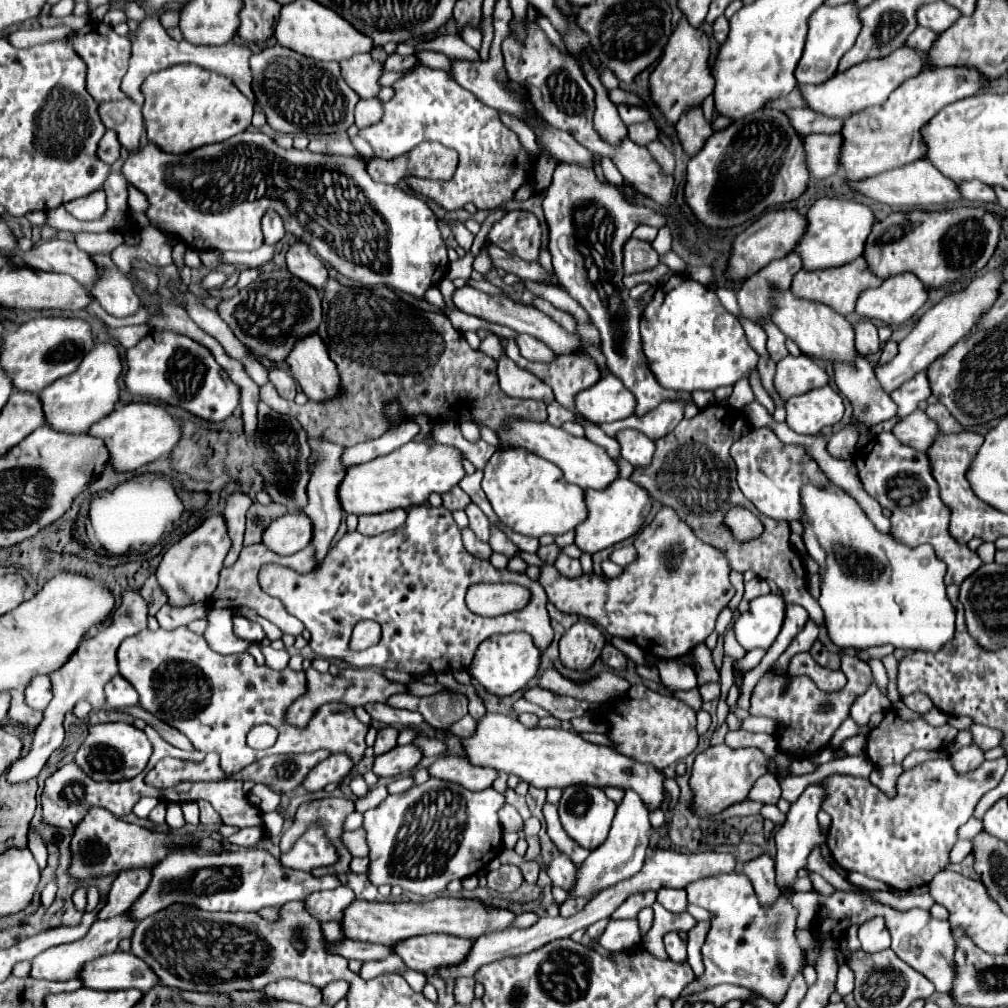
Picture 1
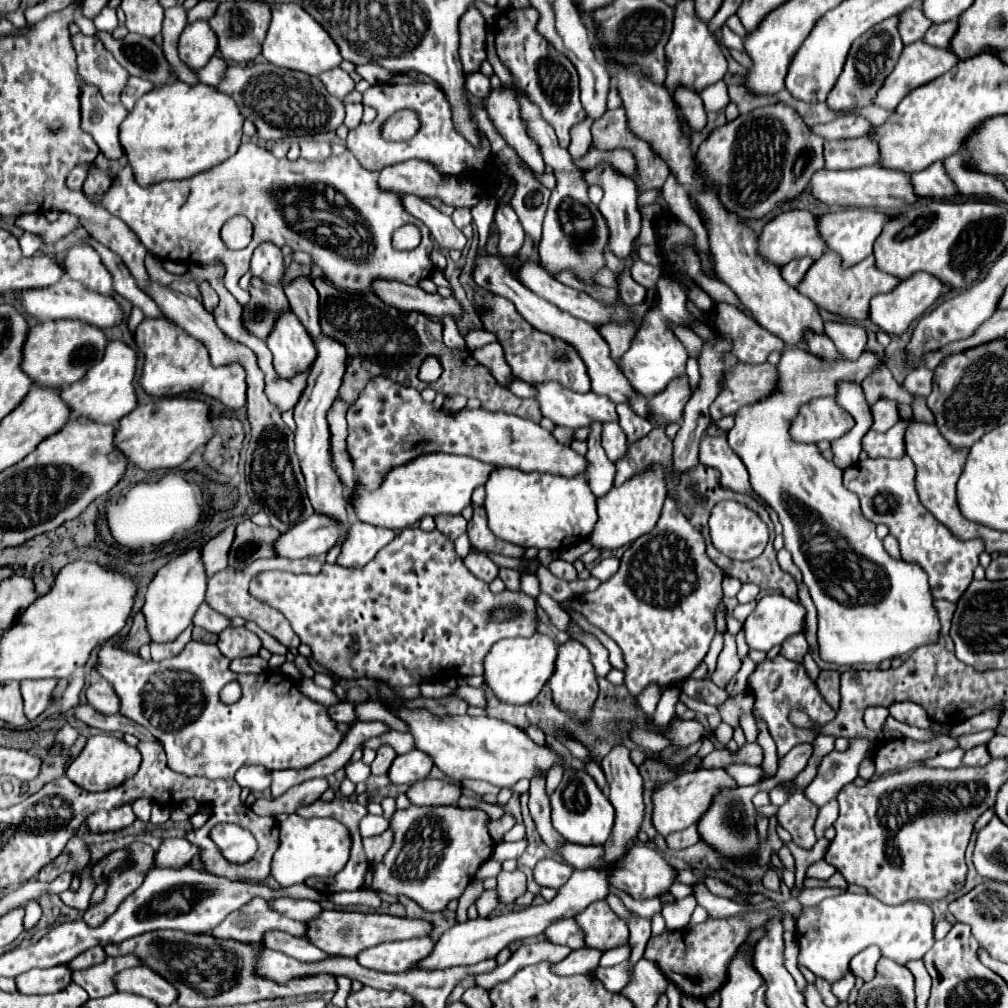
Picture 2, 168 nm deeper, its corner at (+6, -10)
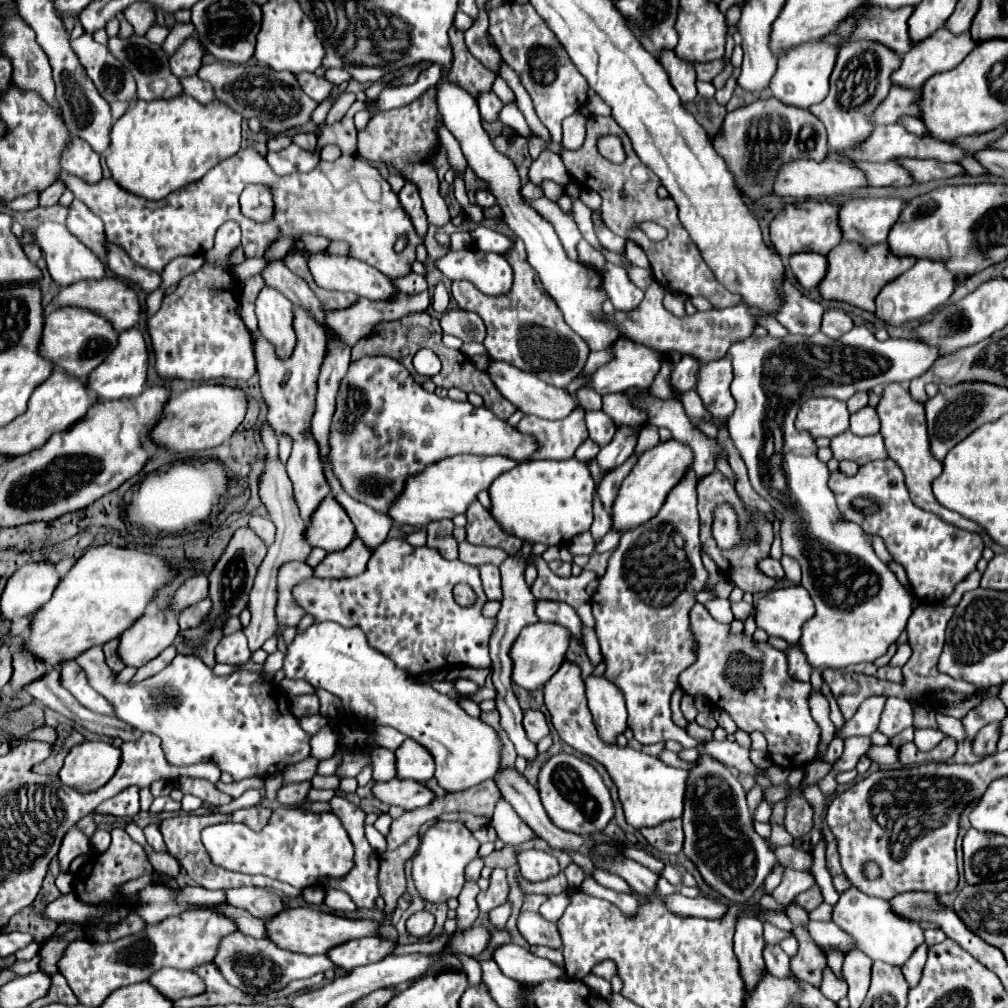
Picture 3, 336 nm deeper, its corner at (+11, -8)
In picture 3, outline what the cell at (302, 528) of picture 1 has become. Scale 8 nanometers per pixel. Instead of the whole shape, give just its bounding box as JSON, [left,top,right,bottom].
[306,493,356,551]

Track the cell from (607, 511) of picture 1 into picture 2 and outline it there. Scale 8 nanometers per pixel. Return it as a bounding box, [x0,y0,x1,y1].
[587,465,667,551]

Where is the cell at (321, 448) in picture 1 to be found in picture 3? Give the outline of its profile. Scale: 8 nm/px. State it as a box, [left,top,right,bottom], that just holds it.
[328,291,431,347]

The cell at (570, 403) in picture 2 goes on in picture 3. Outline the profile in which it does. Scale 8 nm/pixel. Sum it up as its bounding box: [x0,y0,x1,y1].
[488,361,576,419]

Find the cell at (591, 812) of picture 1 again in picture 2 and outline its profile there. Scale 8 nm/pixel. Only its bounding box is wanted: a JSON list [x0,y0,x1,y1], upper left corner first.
[551,769,615,845]

